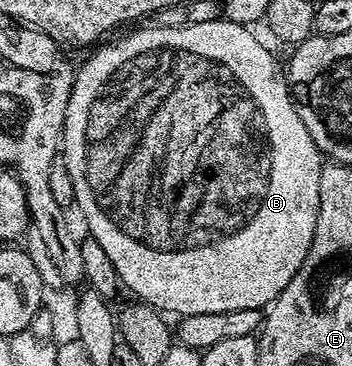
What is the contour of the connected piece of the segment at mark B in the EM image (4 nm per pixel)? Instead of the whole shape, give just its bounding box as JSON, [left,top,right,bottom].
[60,19,324,318]

